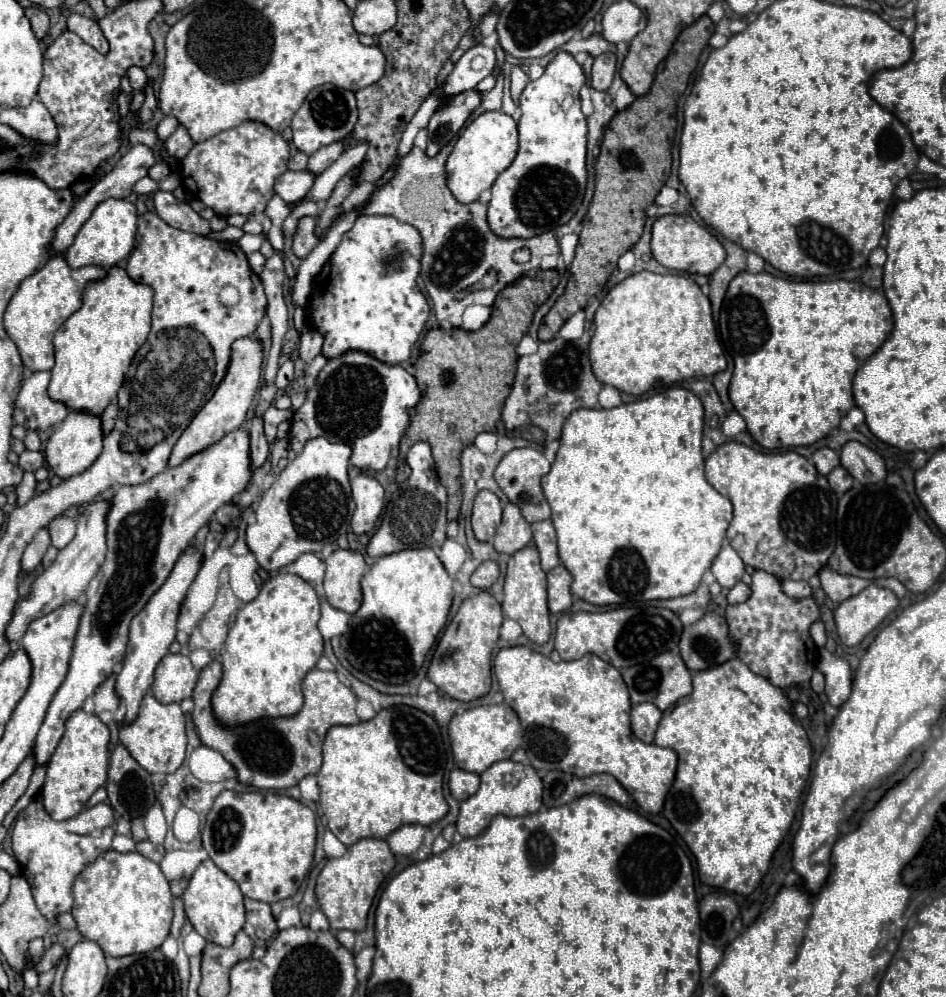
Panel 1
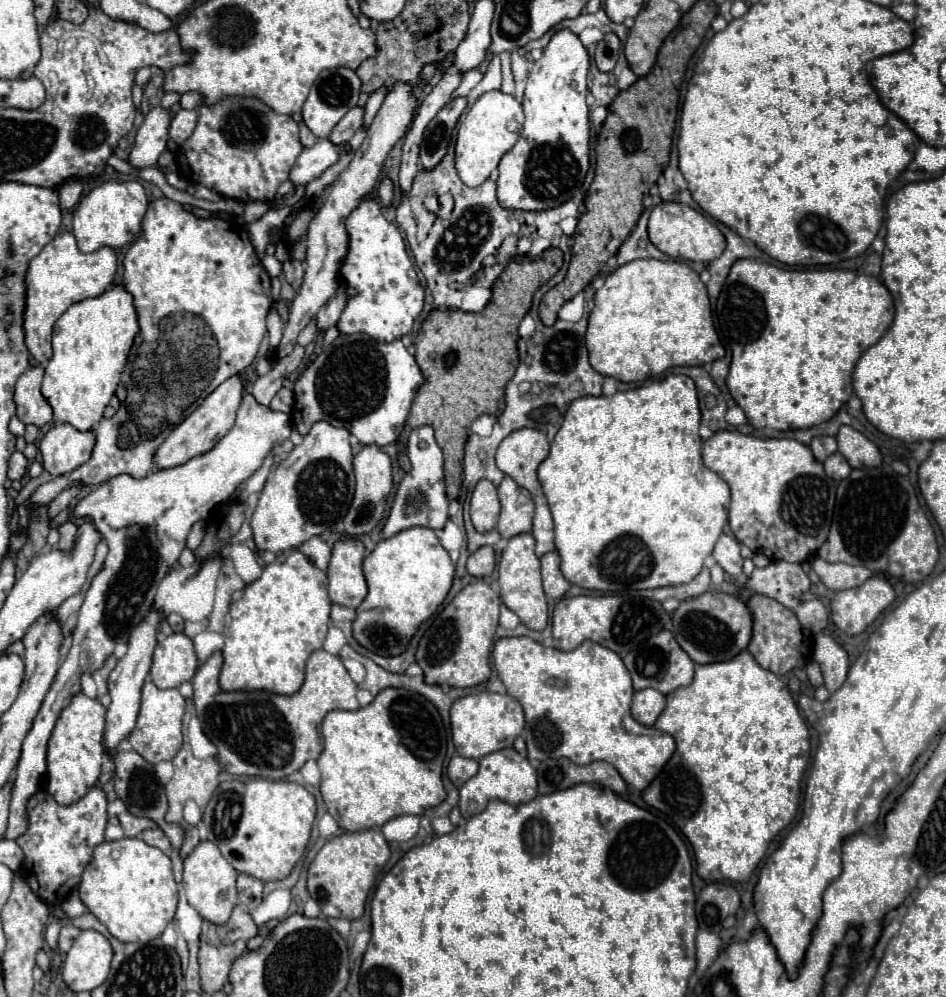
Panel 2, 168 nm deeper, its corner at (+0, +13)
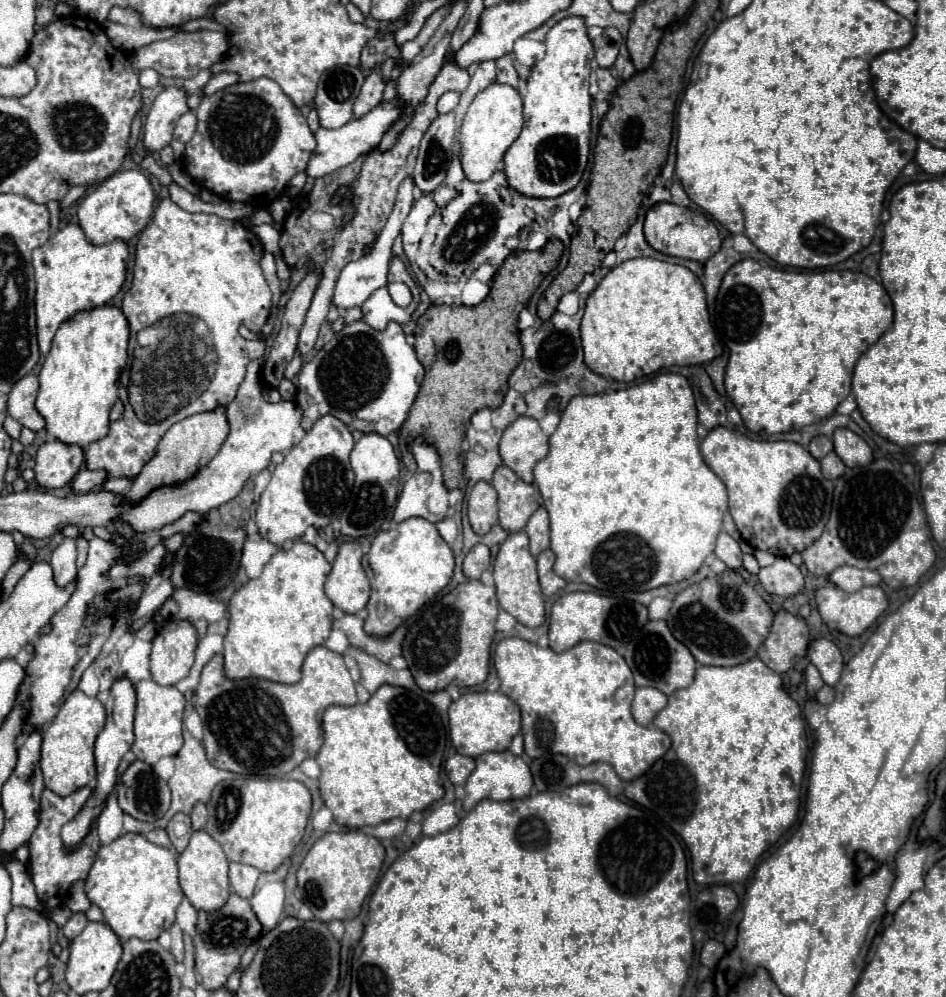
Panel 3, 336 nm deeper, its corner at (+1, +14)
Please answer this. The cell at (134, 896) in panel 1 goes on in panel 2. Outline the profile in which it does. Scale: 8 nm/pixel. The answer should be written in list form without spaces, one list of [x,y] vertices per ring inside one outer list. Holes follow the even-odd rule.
[[[137,837],[103,841],[95,847],[93,859],[81,875],[79,897],[115,939],[133,943],[157,939],[173,919],[177,907],[177,883],[173,881],[171,859]]]

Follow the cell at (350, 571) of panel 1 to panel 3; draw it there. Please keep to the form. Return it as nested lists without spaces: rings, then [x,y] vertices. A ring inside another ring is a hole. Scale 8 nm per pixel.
[[[344,542],[326,580],[326,596],[346,614],[362,610],[370,598],[370,582],[362,568],[362,548],[358,542]]]

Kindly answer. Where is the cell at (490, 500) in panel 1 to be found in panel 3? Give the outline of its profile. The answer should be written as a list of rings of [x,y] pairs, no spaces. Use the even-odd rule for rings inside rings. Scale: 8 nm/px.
[[[478,482],[468,498],[468,520],[476,534],[486,534],[498,522],[498,496],[491,482]]]

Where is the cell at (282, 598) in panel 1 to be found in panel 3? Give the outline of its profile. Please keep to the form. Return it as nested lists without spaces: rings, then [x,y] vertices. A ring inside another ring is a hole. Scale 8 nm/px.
[[[296,540],[292,548],[278,550],[264,566],[262,574],[248,580],[230,598],[230,622],[224,636],[224,668],[228,678],[266,678],[282,684],[296,684],[300,680],[300,668],[306,654],[324,644],[330,636],[334,606],[324,594],[324,582],[330,570],[332,564],[314,544]]]

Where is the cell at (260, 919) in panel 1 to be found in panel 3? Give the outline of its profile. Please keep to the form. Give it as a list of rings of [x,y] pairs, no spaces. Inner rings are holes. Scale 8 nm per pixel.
[[[230,862],[230,888],[240,894],[242,898],[250,898],[256,886],[256,880],[260,876],[260,870],[254,866]]]

